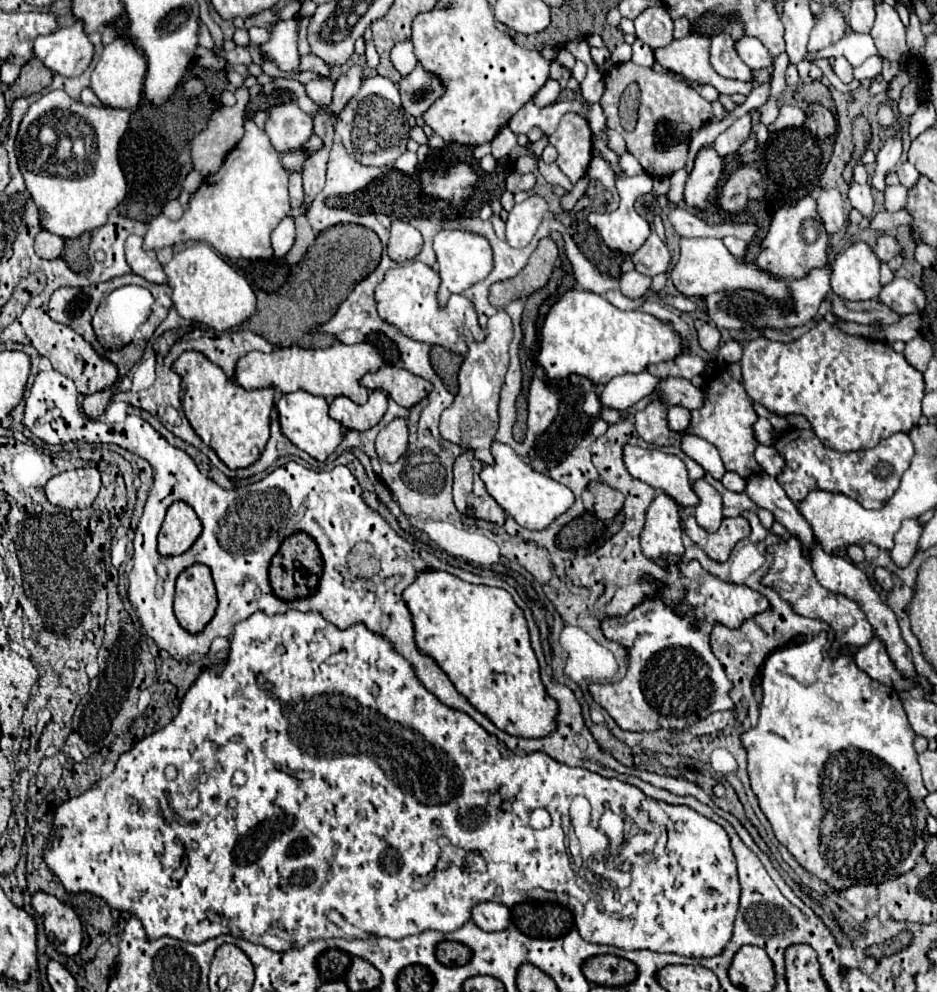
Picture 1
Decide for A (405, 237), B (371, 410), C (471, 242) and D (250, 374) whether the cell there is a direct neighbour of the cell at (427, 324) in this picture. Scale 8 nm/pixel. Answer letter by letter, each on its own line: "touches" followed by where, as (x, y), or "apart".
A: touches (405, 262)
B: apart
C: touches (438, 288)
D: apart

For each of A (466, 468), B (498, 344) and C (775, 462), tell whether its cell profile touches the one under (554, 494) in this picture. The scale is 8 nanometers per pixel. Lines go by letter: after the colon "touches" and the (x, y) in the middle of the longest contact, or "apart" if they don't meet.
A: touches (489, 493)
B: touches (491, 455)
C: apart

